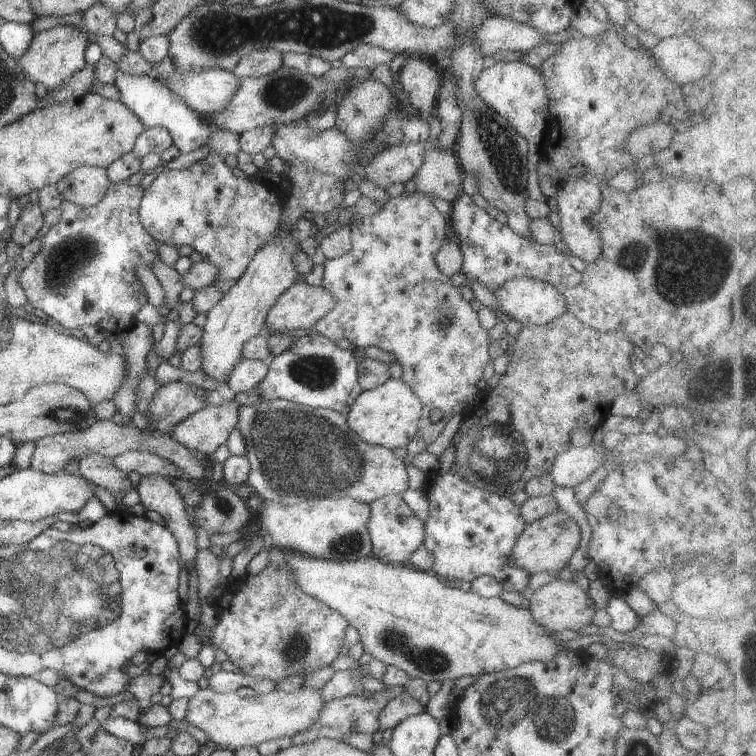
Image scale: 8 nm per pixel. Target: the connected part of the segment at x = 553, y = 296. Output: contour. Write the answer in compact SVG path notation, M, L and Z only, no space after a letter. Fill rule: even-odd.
M515 277L505 281L494 292L501 312L520 322L522 327L541 326L550 323L558 316L566 313L565 296L546 282L531 277Z

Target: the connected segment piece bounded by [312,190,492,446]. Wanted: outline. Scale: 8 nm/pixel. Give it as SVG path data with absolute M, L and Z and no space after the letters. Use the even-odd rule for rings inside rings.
M416 190L410 195L401 194L400 196L396 196L396 198L390 198L380 211L374 211L373 216L360 217L354 223L350 224L351 250L345 253L344 256L337 257L336 259L328 259L323 264L322 286L335 299L335 306L328 313L325 313L312 327L320 335L334 342L346 338L355 347L363 349L367 346L376 346L396 356L396 362L400 364L404 371L400 379L421 401L423 408L419 421L419 434L427 446L440 436L446 424L457 411L464 412L464 404L468 401L474 404L479 398L481 392L477 388L477 382L483 378L484 368L489 364L489 346L492 343L487 336L487 330L484 330L480 326L478 314L470 306L470 302L462 298L460 289L454 287L450 282L450 278L436 267L435 255L443 246L444 242L446 242L446 219L448 219L448 216L444 216L438 212L433 202L426 198L426 196L420 195Z

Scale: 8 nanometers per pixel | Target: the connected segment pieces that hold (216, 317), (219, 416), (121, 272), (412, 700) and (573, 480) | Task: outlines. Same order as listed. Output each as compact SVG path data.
M281 231L278 239L262 246L244 275L232 286L222 299L206 313L206 324L202 328L199 341L201 363L199 368L206 376L220 383L228 383L231 373L243 359L243 347L253 337L264 330L268 310L290 286L295 284L296 270L292 258L297 251L298 242L287 231Z
M235 398L231 402L225 402L225 404L217 406L207 405L195 414L188 416L174 428L171 437L188 449L199 450L211 459L218 448L227 445L230 434L237 428L239 422L239 411L242 406L240 400Z
M125 182L110 183L107 193L99 204L82 207L63 201L59 207L62 215L58 224L43 236L43 246L36 257L27 264L17 277L27 300L34 307L48 315L52 322L58 322L68 329L81 329L90 325L111 333L128 331L135 324L135 315L147 303L148 297L140 288L140 280L134 272L138 265L151 265L156 259L159 246L141 224L139 207L145 190L139 185L128 186Z
M404 691L399 696L391 699L380 712L379 724L381 730L394 729L402 720L425 711L426 707L422 706L418 699Z
M605 446L576 447L558 454L550 470L555 485L575 487L584 481L600 466L606 452Z

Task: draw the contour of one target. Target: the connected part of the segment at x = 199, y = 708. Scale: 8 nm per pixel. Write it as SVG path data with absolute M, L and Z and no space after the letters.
M206 688L190 698L184 720L204 731L209 743L236 751L241 747L256 747L271 739L292 737L307 730L316 721L324 703L319 690L283 692L273 689L270 693L255 693L252 698L241 698L236 692L218 693Z

